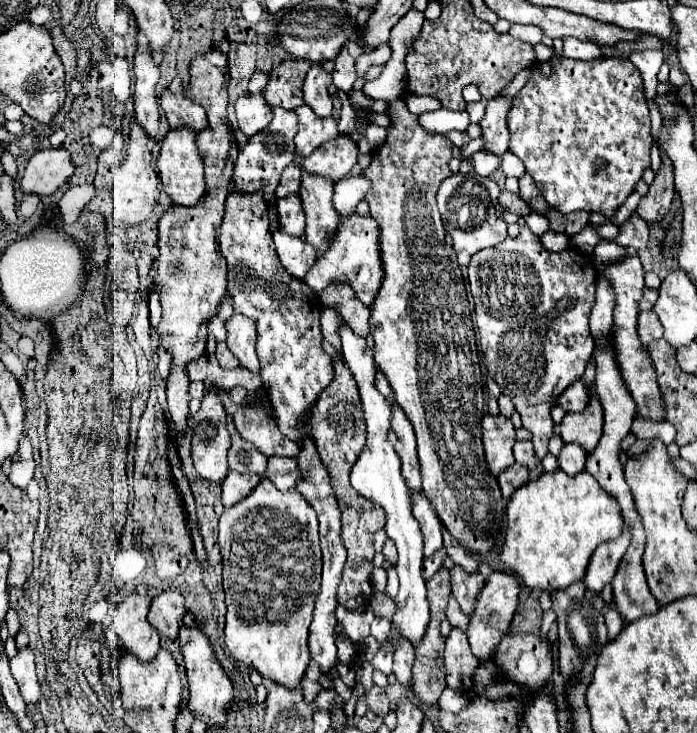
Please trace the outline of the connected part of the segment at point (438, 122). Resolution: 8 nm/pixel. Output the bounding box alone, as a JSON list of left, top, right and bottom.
[419,109,469,133]

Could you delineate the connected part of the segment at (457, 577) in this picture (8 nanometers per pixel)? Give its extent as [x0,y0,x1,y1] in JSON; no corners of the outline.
[451,565,485,613]

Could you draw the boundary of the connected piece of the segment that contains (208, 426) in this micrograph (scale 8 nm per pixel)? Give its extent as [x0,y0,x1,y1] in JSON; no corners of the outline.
[191,391,231,483]

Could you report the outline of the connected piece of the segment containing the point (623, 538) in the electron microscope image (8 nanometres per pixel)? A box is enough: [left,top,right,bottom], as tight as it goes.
[583,529,629,593]

